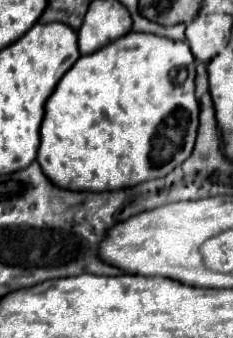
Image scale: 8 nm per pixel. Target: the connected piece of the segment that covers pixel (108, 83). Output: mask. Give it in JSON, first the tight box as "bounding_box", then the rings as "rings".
{"bounding_box":[37,32,199,192],"rings":[[[129,32],[105,48],[81,56],[59,80],[45,104],[37,162],[57,188],[103,192],[163,178],[183,164],[195,144],[199,104],[195,100],[195,58],[185,42]]]}

